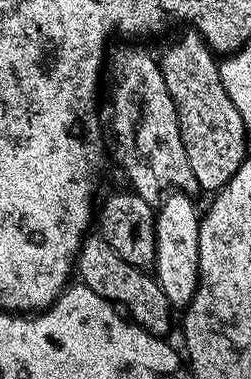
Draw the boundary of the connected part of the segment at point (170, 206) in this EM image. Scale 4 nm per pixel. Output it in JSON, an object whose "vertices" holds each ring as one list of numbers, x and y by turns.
{"vertices":[[171,191,157,205,154,221,156,222,156,262,152,269,164,298,168,298,171,309,185,310,192,302,198,289,198,263,200,262,200,242,198,226,200,208,193,204,187,193]]}

